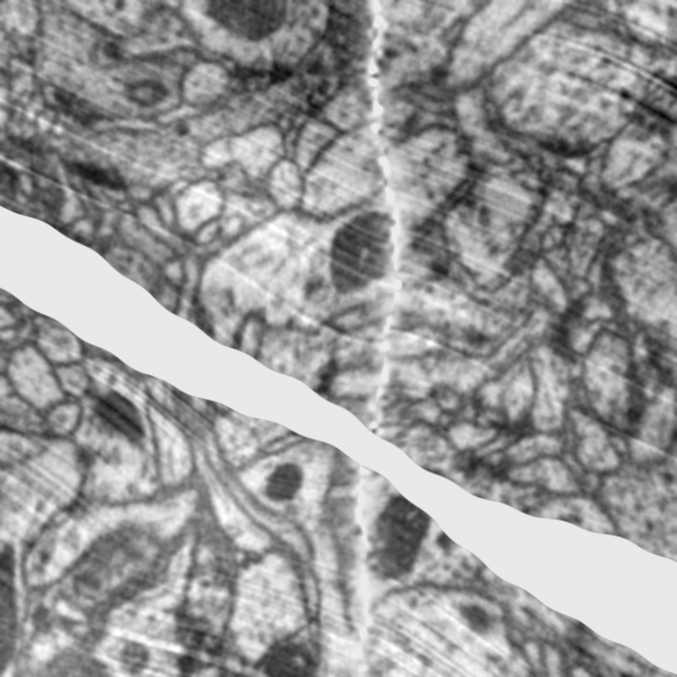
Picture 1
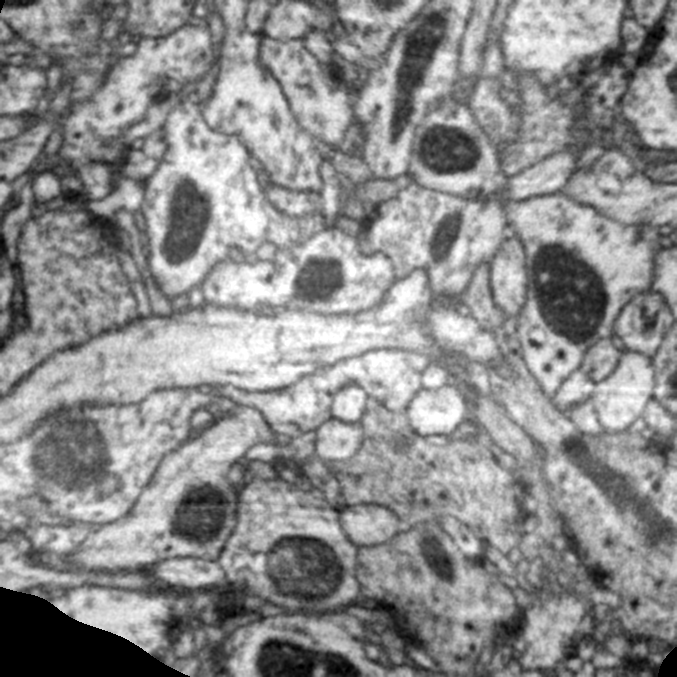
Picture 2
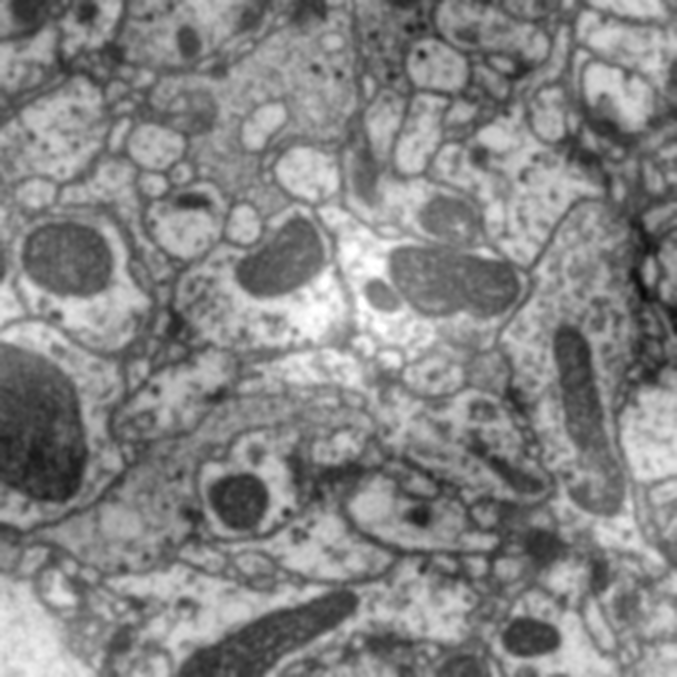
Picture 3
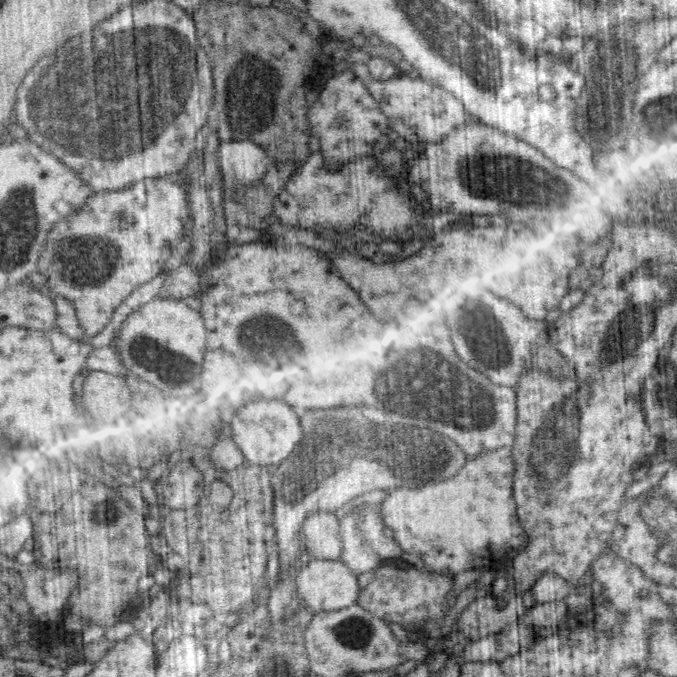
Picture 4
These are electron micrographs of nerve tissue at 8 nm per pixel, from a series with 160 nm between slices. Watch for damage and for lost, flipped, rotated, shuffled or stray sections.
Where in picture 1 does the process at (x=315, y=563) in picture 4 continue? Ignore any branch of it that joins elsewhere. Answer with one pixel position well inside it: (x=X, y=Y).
(x=32, y=377)

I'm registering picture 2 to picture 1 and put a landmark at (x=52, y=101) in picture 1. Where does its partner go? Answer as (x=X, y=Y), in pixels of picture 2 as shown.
(x=504, y=568)

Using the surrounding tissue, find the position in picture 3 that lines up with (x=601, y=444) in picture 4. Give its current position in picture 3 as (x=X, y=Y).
(x=606, y=304)

